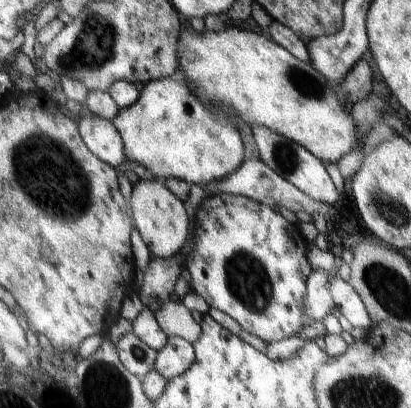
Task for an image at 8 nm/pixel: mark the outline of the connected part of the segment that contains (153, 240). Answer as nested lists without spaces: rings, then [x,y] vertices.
[[[139,180],[133,185],[131,201],[131,219],[147,249],[160,258],[170,258],[181,253],[183,245],[189,239],[189,219],[183,202],[160,180]]]

